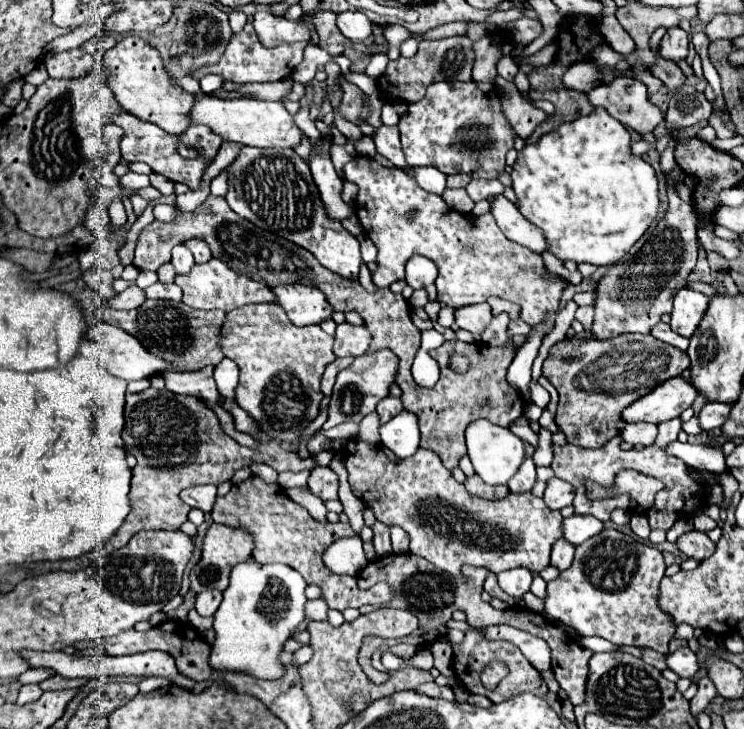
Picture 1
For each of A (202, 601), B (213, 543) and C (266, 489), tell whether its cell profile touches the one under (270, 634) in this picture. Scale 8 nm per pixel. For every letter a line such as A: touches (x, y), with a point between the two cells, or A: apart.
A: touches (219, 604)
B: touches (231, 570)
C: touches (282, 564)

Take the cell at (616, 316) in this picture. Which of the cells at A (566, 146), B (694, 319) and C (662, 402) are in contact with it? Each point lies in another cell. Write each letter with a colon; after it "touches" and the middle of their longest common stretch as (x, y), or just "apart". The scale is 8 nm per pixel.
A: touches (619, 261)
B: touches (675, 295)
C: apart

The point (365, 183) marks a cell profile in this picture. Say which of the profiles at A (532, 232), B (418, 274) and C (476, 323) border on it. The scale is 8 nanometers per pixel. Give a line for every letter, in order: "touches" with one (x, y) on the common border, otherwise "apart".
A: touches (512, 239)
B: touches (425, 257)
C: touches (471, 304)

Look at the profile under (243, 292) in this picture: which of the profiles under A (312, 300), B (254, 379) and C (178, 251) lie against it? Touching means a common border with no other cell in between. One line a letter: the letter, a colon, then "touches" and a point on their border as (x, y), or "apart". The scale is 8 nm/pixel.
A: touches (273, 295)
B: touches (249, 303)
C: touches (186, 272)

